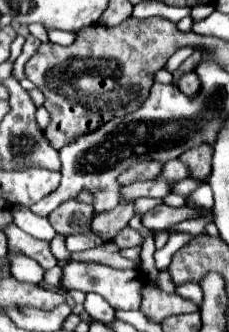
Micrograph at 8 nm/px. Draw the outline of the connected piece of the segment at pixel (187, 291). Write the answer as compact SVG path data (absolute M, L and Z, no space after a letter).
M199 283L179 285L179 287L177 287L177 293L179 293L181 297L185 297L185 299L193 299L193 301L199 305L199 309L203 307L203 289L201 289Z

